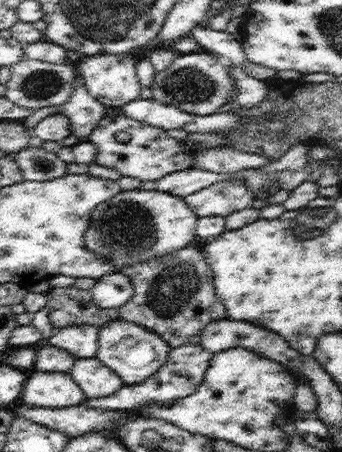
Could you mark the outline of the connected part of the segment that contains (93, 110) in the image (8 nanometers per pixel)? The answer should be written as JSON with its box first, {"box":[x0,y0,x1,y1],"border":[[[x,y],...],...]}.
{"box":[62,77,109,142],"border":[[[84,77],[76,80],[76,90],[73,98],[62,107],[63,112],[70,116],[73,123],[74,135],[80,137],[80,142],[89,141],[95,128],[108,115],[109,107],[99,102],[85,84]]]}

